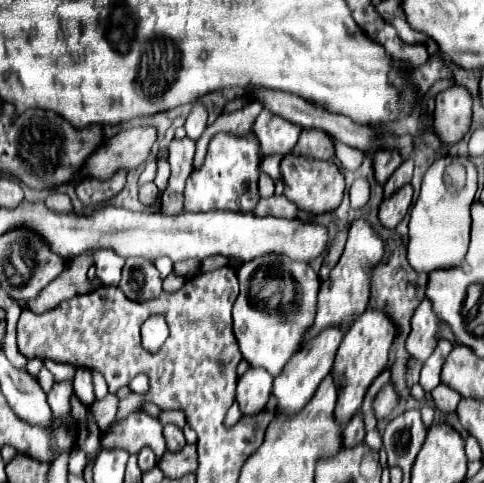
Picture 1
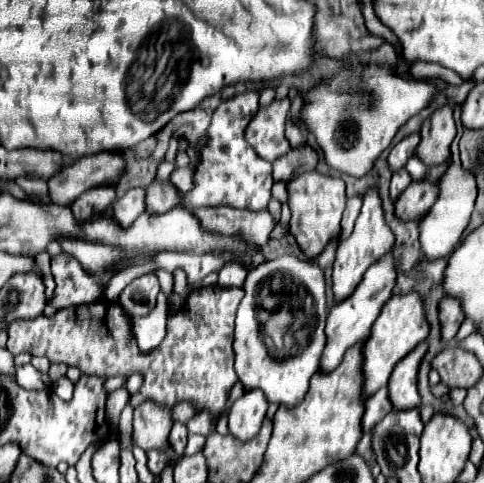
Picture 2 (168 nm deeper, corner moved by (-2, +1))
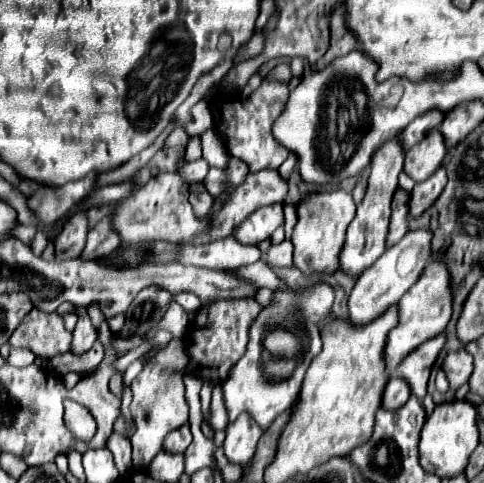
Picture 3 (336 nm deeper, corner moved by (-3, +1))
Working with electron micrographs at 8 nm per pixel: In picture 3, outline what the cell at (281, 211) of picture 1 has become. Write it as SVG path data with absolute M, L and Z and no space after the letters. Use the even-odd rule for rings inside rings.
M158 173L146 185L142 185L132 197L114 207L112 219L114 233L120 235L120 245L168 241L180 243L192 239L196 233L208 229L208 219L196 219L186 197L186 181L180 173Z

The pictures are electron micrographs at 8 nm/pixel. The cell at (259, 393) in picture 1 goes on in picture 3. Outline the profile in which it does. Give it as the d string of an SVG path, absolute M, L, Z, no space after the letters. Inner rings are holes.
M240 415L234 423L230 423L224 441L224 453L228 461L238 467L246 467L254 457L260 435L262 429L254 423L254 419L250 419L250 415Z

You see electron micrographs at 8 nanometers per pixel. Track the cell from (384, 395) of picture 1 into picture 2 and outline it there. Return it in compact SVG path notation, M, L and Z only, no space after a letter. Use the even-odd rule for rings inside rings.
M421 343L395 365L387 385L393 409L405 411L405 409L419 407L421 397L417 393L417 367L425 351L427 351L427 345Z

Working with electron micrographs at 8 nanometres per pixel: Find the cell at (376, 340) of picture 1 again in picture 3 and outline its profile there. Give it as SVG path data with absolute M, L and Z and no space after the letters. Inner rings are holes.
M430 261L420 275L420 279L410 287L410 291L400 299L400 309L398 309L398 325L390 331L388 343L386 343L386 365L390 371L398 367L398 363L412 353L418 345L424 341L444 333L450 317L452 317L452 287L450 287L450 273L446 263L440 261Z

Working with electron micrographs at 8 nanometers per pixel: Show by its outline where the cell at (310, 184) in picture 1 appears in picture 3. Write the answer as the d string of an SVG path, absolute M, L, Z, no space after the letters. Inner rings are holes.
M342 189L332 191L332 193L312 193L298 205L296 211L298 211L298 223L292 235L294 265L304 275L336 273L338 271L338 251L342 251L344 233L356 213L352 195Z

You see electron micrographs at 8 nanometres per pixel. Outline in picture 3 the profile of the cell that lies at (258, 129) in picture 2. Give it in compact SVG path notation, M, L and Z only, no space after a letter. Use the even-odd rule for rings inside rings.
M264 79L262 85L248 97L232 97L232 95L218 93L218 103L214 97L214 107L212 107L214 129L224 141L226 151L232 157L242 159L250 167L250 173L262 171L262 169L278 169L288 157L286 147L278 145L272 135L272 123L280 115L280 105L286 101L288 93L290 93L288 83Z

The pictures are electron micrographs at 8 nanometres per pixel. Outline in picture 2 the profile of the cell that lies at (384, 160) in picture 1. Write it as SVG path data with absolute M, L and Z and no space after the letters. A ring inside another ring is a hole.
M415 133L415 135L405 137L401 143L397 143L397 145L391 149L389 157L387 157L389 169L391 169L391 171L399 171L399 169L403 169L405 163L409 161L409 157L413 155L413 151L417 149L419 141L421 141L421 137L419 137L419 133Z

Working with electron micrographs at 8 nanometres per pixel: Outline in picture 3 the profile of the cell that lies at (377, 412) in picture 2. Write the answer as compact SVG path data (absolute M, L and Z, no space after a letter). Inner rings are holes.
M392 375L390 383L388 383L386 391L384 391L384 397L382 397L382 407L394 411L394 409L402 407L402 403L406 403L408 397L410 397L410 387L408 387L408 383L406 383L402 377Z

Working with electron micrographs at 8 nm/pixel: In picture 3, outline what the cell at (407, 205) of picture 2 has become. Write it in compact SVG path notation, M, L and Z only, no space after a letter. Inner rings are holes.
M440 167L430 179L414 185L414 189L410 193L410 215L412 217L422 215L422 211L426 211L434 203L434 199L438 199L438 195L442 193L444 187L446 187L446 169L444 167Z

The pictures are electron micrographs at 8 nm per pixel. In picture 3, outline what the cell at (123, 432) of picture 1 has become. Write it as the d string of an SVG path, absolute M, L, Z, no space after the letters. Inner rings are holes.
M172 339L166 349L160 349L132 381L132 419L136 423L136 433L132 435L132 467L148 467L154 455L162 449L164 437L188 423L188 403L184 397L184 375L188 373L188 355L184 339Z

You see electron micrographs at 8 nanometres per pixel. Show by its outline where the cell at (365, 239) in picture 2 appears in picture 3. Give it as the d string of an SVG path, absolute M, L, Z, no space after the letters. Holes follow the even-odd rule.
M398 137L382 143L382 147L378 151L374 151L374 155L372 155L368 189L366 189L362 203L358 205L354 221L348 225L346 243L344 243L344 249L340 253L342 271L352 275L352 277L358 277L366 267L370 267L386 251L390 203L392 203L394 191L398 189L398 175L400 175L402 165L404 165L404 155L406 155L406 151L402 151L402 143Z

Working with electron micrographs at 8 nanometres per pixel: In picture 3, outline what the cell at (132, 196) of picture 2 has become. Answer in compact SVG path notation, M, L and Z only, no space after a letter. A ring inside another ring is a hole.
M106 215L94 229L88 231L86 247L80 253L82 259L86 259L86 261L98 261L98 259L102 259L102 255L112 255L116 251L120 237L114 235L114 231L110 227L110 223L112 223L110 219L112 217Z

